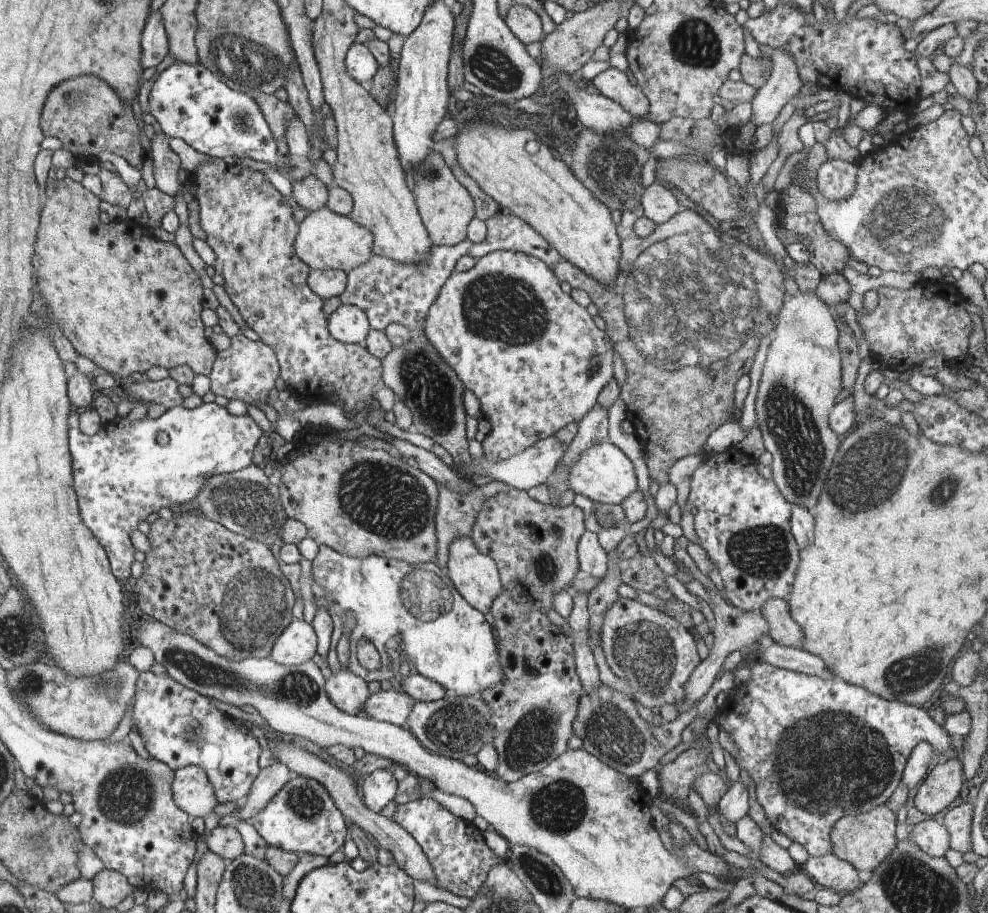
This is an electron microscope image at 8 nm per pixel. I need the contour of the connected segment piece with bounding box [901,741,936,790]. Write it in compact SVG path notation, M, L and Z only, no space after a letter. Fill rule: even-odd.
M924 741L917 744L903 769L901 784L907 786L909 790L916 789L928 774L934 757L936 752L932 743Z

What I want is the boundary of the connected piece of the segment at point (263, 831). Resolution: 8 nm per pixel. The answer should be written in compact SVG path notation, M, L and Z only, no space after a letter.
M296 777L290 779L278 792L274 798L266 805L260 814L253 816L249 823L264 838L268 846L280 847L285 851L292 851L306 855L322 855L330 857L340 846L346 842L346 824L340 814L341 809L332 802L333 797L328 796L325 786L309 777Z

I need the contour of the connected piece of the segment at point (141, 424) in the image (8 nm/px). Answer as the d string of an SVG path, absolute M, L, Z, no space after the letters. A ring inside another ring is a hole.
M215 402L203 403L200 407L195 409L186 409L182 405L177 407L172 407L168 409L162 416L157 417L157 419L148 419L146 416L138 422L130 422L128 417L117 417L102 426L98 431L98 434L94 436L85 435L81 428L79 427L79 415L80 410L74 408L70 417L70 450L73 452L74 457L74 478L75 487L77 488L77 497L79 498L80 513L83 521L86 522L87 526L98 540L101 545L105 548L107 554L110 557L110 566L113 567L113 573L117 575L119 579L124 580L131 576L130 574L130 564L134 562L134 546L130 542L130 532L138 526L138 522L145 520L152 514L152 512L157 512L160 508L171 508L176 510L179 504L184 504L184 502L190 502L194 497L197 496L198 492L202 488L202 485L206 482L206 479L212 475L221 475L222 473L231 473L234 471L239 471L250 466L252 462L252 456L254 456L254 446L258 442L258 438L262 436L262 430L260 426L256 424L256 420L250 416L249 413L244 415L232 415L226 409L226 407L221 407ZM160 438L168 438L168 444L160 442Z

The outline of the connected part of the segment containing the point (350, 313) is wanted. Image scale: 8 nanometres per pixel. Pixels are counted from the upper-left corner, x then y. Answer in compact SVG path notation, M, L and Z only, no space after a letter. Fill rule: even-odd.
M341 305L328 320L329 333L343 343L356 344L369 336L371 329L366 313L354 305Z

